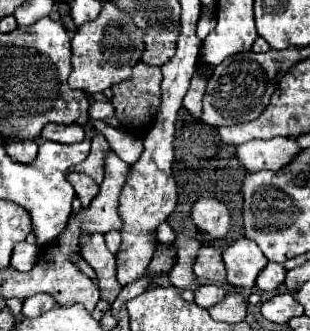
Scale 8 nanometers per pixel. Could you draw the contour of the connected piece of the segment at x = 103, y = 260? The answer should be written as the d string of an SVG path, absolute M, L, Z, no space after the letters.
M87 232L81 234L81 256L97 274L101 298L111 304L119 296L123 286L117 282L115 254L111 254L109 248L105 246L104 235L87 234Z

